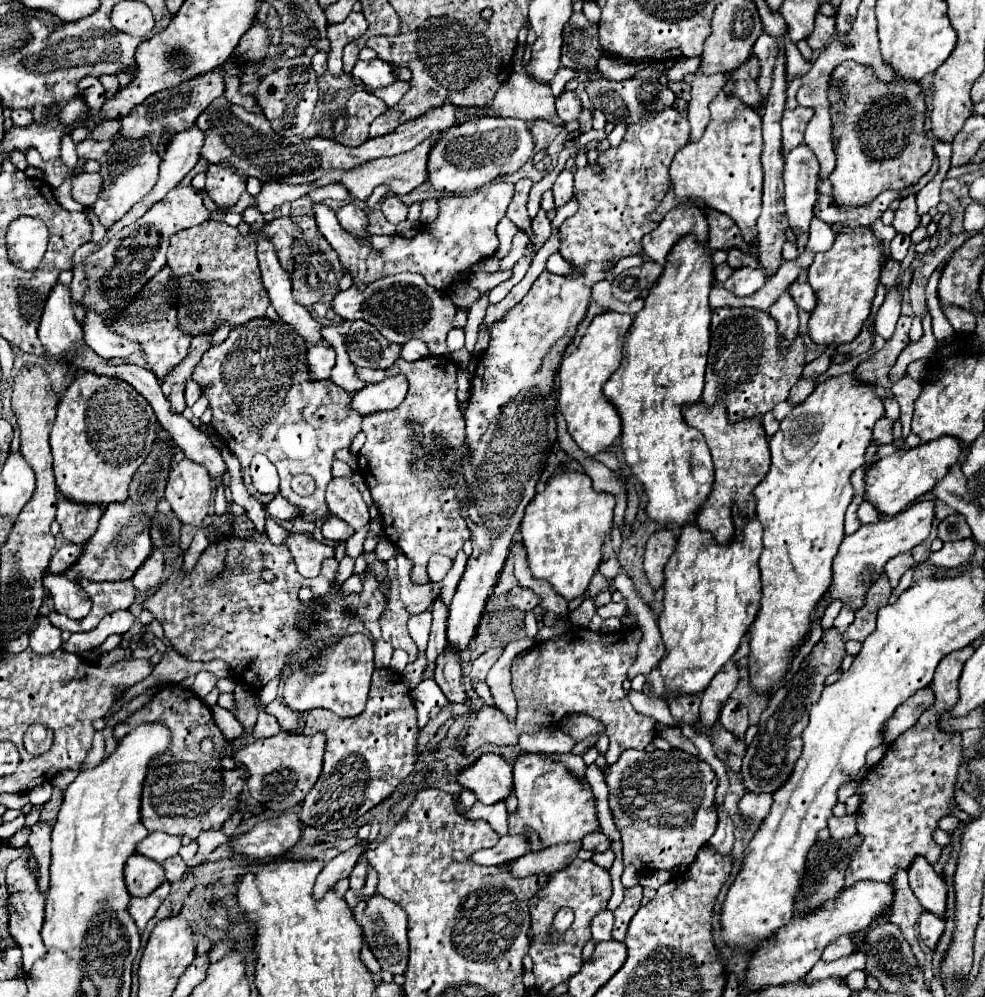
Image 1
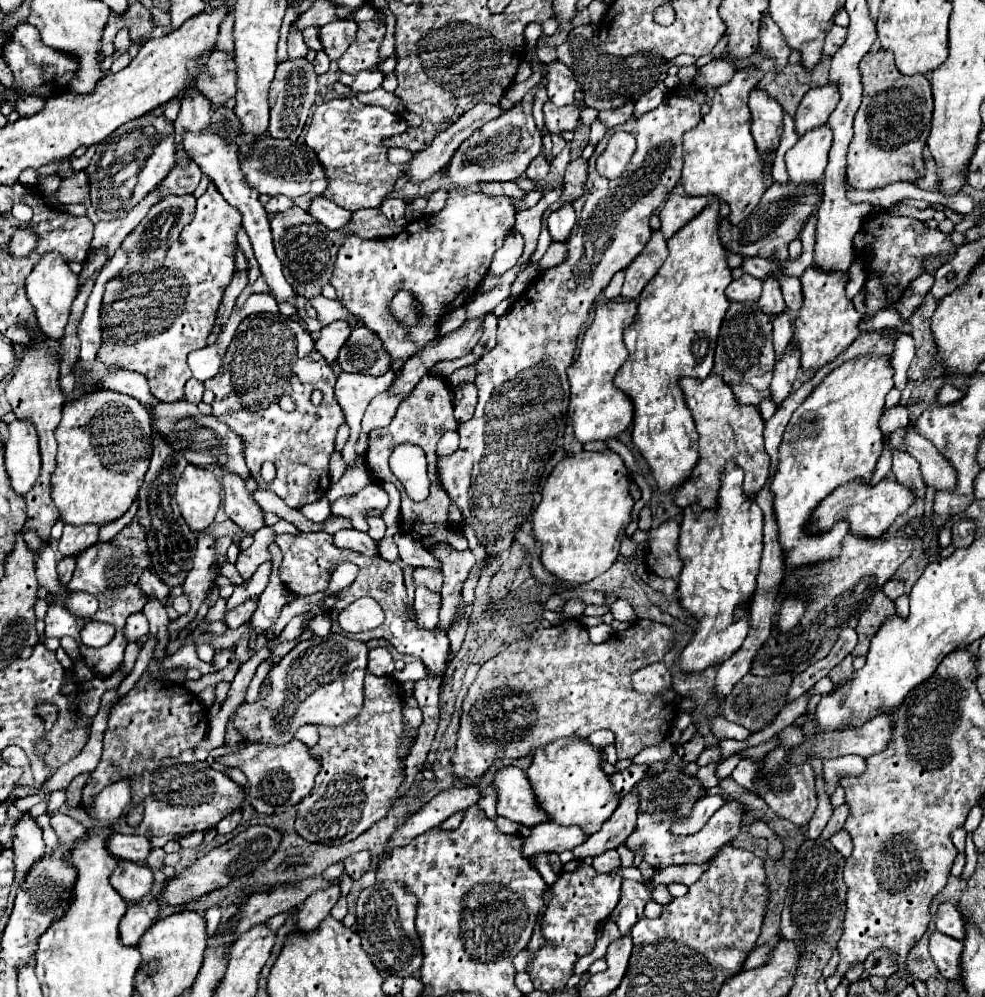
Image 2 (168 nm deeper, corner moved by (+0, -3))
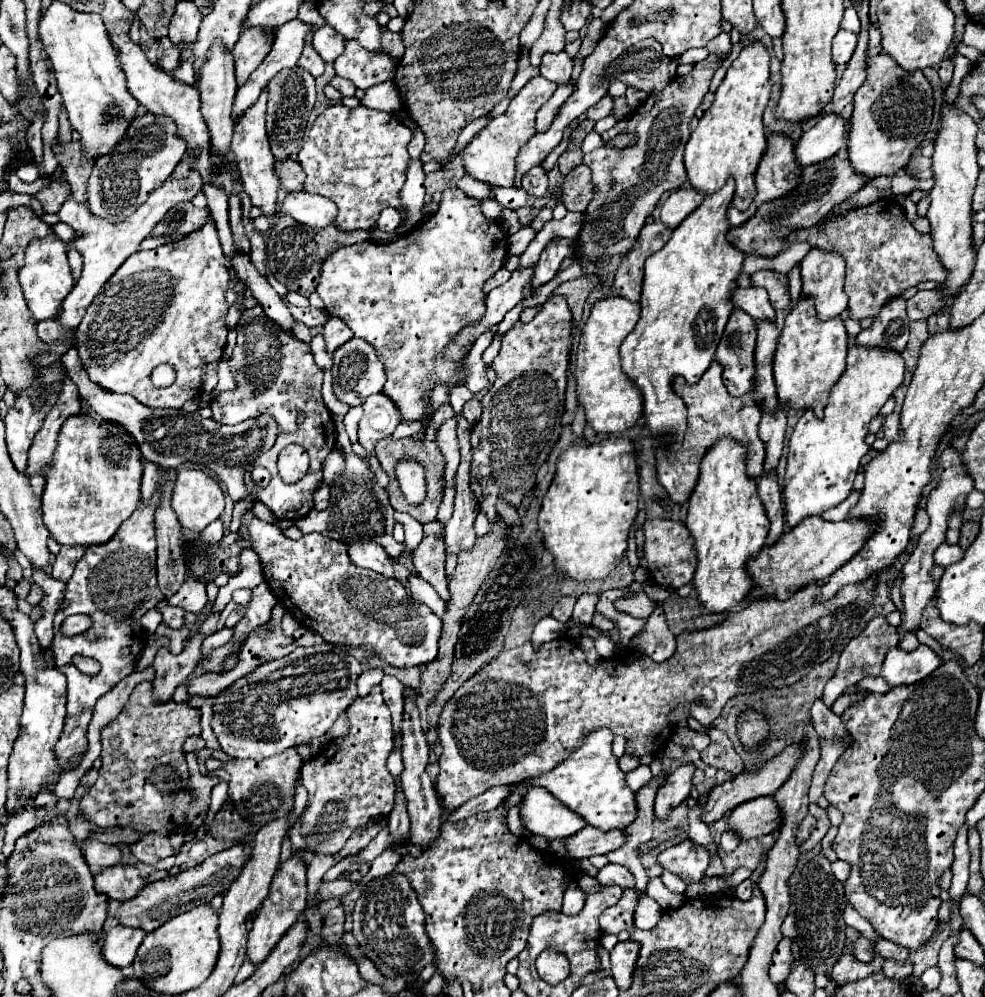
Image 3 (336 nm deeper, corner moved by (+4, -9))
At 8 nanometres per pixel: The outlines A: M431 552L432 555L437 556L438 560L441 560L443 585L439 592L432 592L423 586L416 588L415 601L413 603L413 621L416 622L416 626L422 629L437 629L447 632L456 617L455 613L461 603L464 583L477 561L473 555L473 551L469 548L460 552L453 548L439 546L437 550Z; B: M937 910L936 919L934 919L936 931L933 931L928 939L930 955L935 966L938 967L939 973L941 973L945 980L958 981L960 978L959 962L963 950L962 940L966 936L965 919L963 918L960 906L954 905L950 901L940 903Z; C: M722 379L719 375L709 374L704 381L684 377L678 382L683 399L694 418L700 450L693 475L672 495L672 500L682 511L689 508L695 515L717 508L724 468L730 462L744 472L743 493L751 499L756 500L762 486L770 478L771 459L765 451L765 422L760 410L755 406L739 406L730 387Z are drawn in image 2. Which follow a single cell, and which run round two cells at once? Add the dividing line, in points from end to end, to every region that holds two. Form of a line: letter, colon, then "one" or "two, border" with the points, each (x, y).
A: two, border (439, 591), (440, 599), (436, 628)
B: two, border (936, 930), (949, 935), (961, 941)
C: one

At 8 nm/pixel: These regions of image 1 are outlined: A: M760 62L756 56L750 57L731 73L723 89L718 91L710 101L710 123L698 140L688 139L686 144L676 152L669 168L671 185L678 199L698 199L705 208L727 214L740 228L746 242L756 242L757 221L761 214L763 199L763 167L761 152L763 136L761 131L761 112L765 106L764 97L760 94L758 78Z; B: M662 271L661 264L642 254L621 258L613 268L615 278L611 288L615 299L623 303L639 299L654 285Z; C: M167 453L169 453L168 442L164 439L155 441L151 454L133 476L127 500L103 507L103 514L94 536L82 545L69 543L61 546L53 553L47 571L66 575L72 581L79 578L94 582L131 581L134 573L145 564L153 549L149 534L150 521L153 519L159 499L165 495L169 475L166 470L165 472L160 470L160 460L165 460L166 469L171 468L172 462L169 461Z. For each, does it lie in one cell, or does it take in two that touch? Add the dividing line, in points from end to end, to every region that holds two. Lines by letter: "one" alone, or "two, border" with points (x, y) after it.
A: two, border (723, 89), (742, 101), (760, 112)
B: two, border (644, 257), (639, 264), (624, 269), (615, 277)
C: two, border (85, 544), (81, 554), (64, 574)

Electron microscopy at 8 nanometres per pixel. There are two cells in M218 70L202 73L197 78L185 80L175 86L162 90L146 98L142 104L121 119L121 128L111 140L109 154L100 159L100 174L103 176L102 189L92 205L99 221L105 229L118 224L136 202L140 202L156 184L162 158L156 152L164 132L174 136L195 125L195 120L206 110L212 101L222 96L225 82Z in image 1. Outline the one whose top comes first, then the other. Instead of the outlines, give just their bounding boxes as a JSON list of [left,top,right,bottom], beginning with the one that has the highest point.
[[119,70,225,149],[92,135,162,229]]

